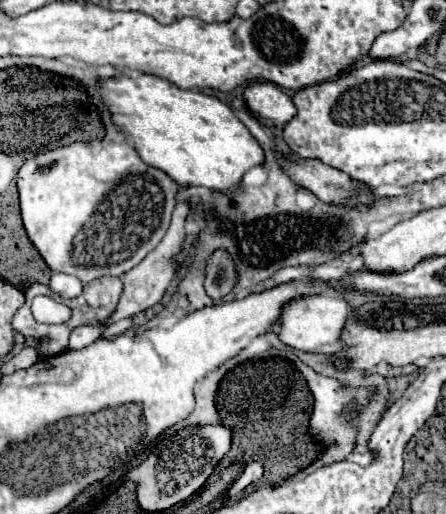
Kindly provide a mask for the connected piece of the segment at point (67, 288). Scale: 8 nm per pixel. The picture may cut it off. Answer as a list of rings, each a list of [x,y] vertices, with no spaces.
[[[63,272],[53,274],[49,286],[51,286],[51,290],[53,290],[55,294],[59,294],[59,296],[63,296],[63,298],[75,298],[75,296],[79,296],[81,290],[83,290],[83,284],[79,282],[77,276],[63,274]]]

